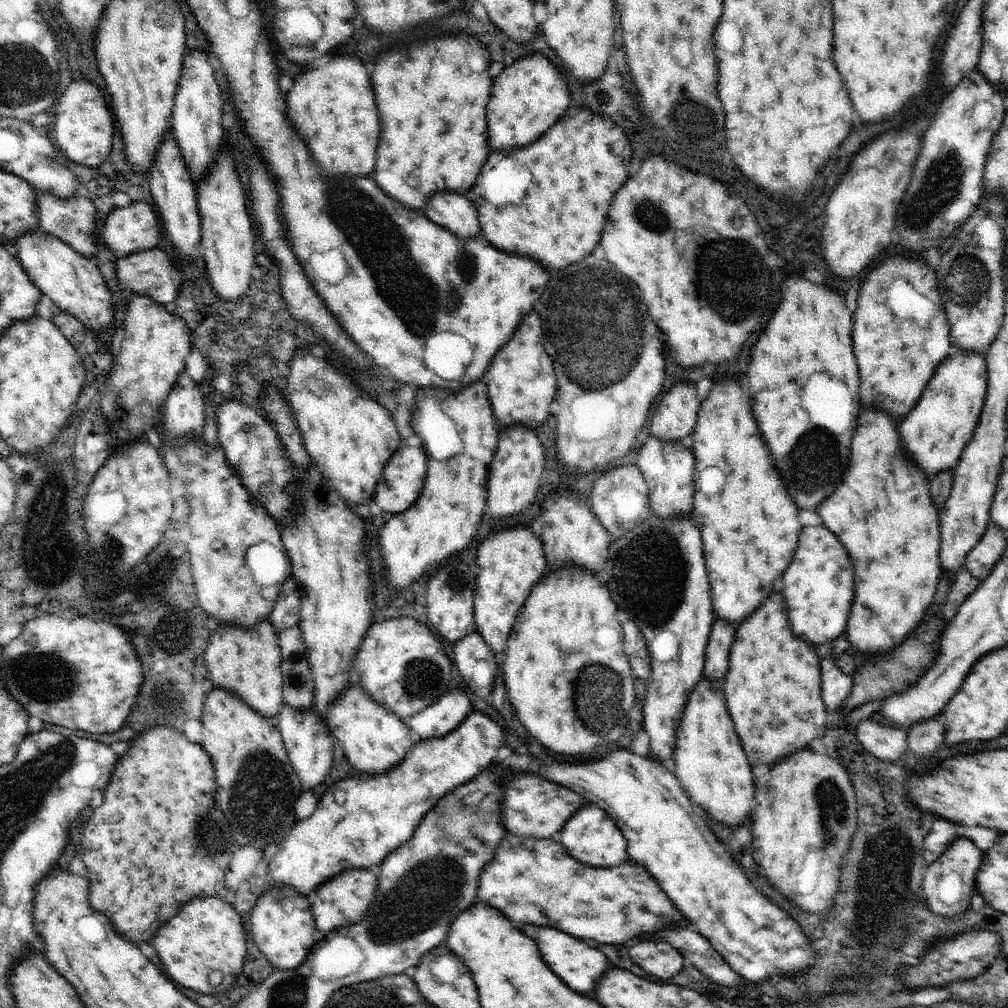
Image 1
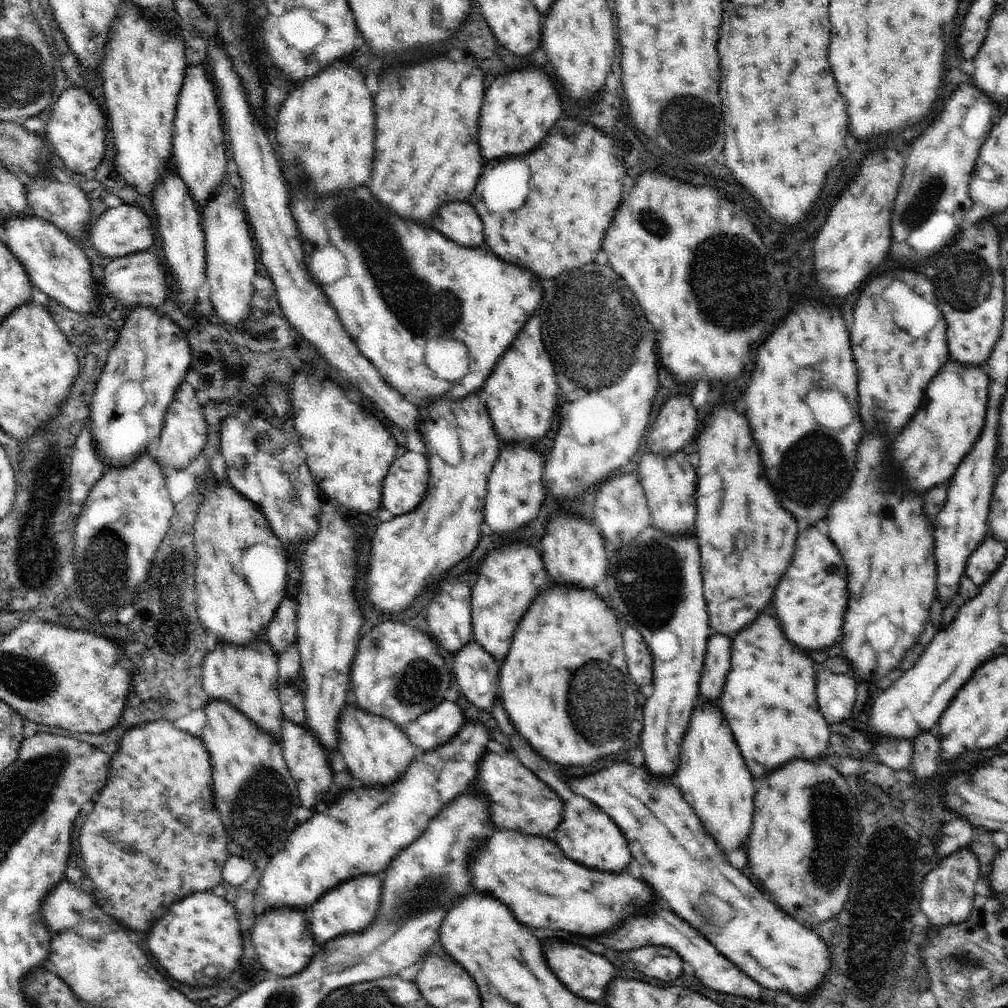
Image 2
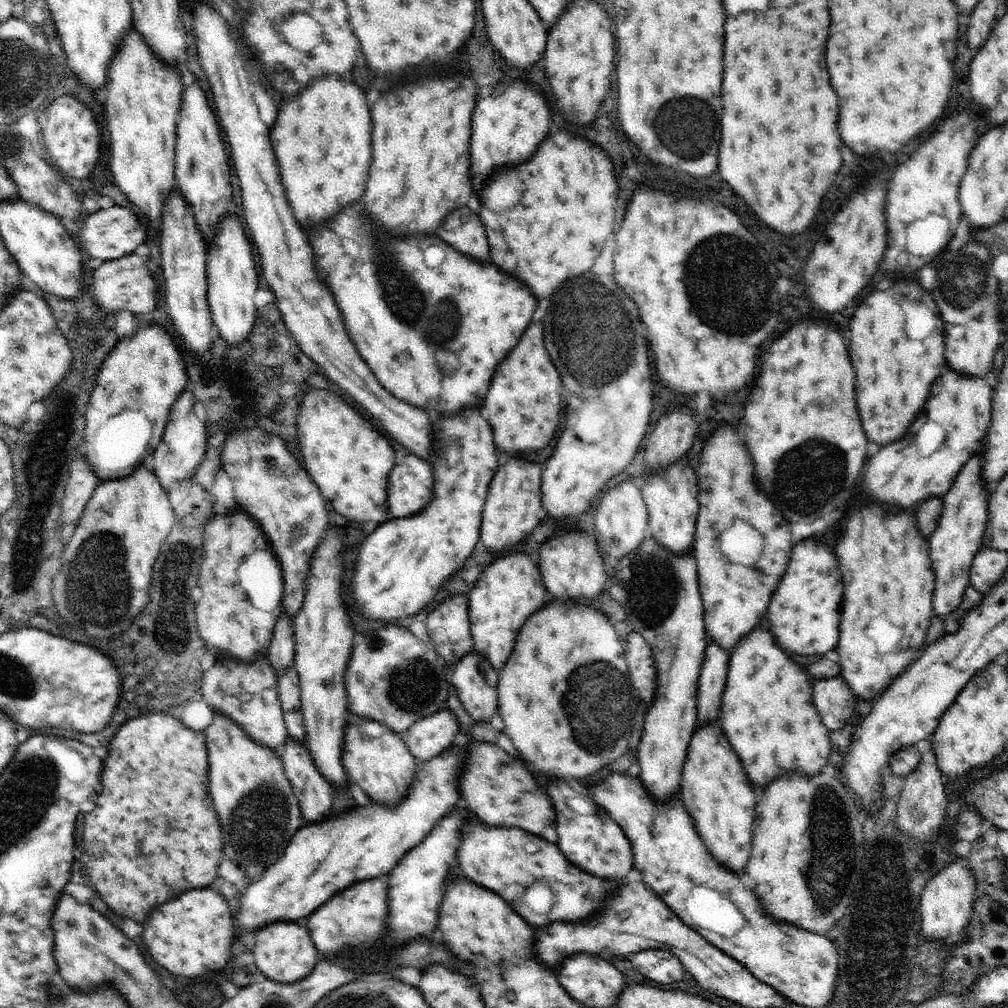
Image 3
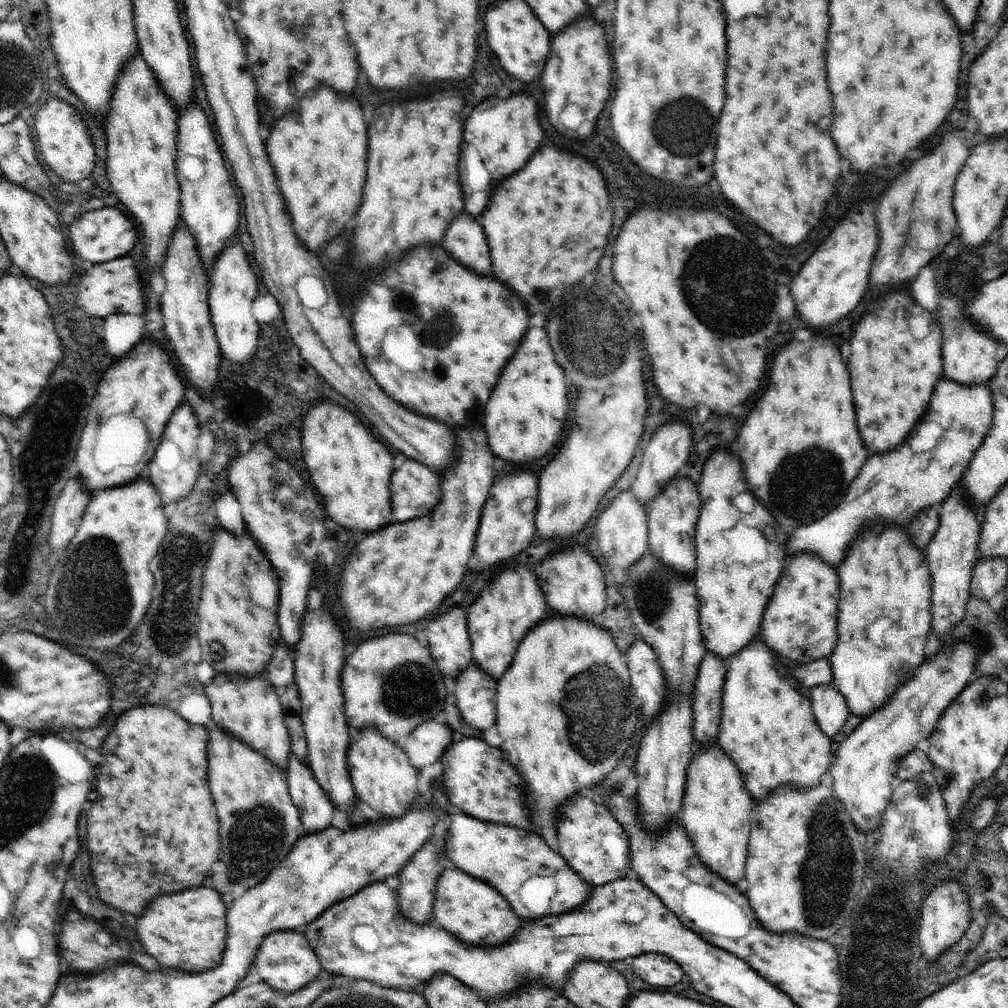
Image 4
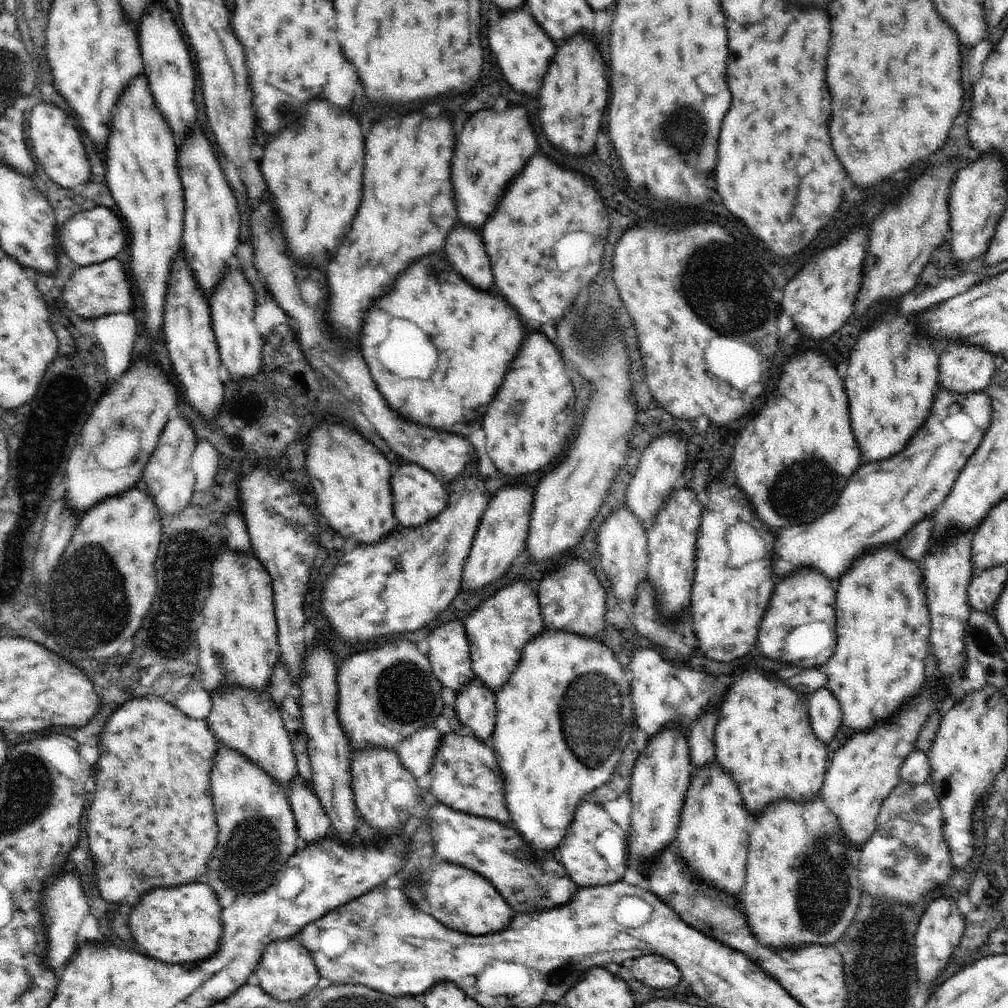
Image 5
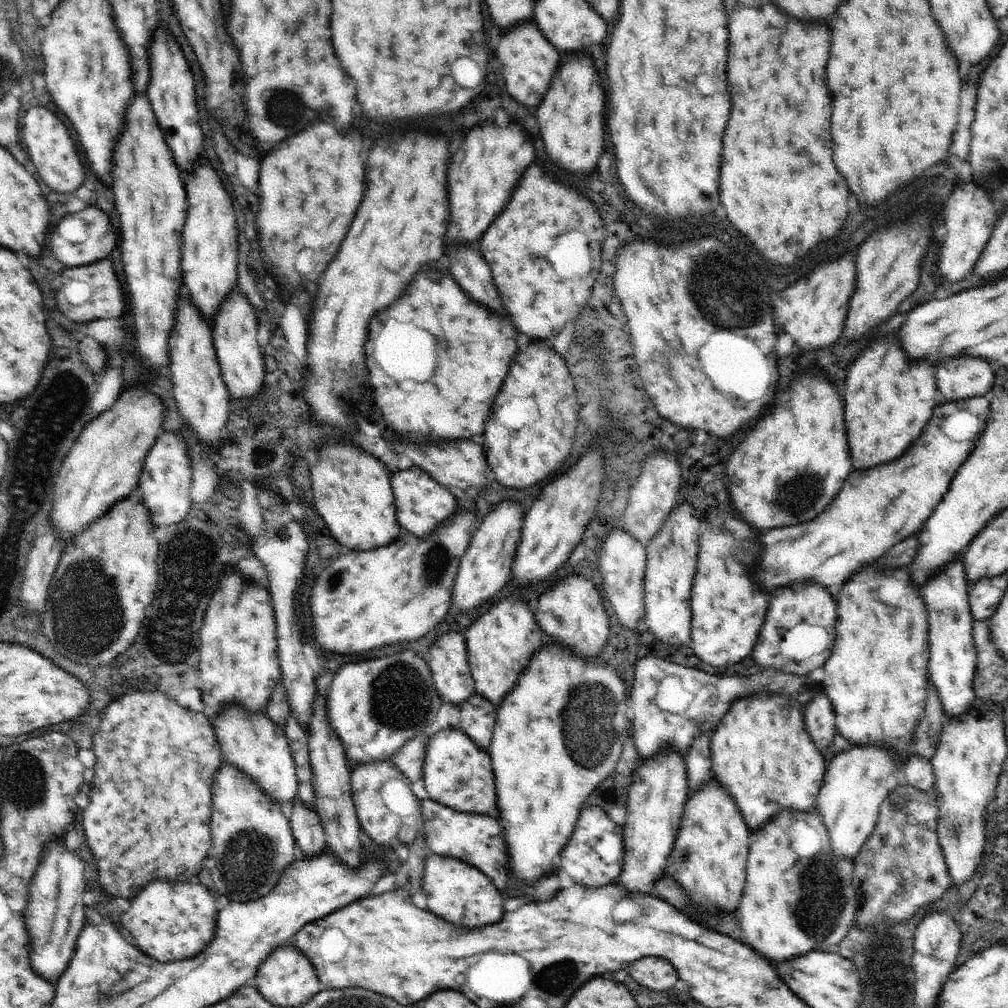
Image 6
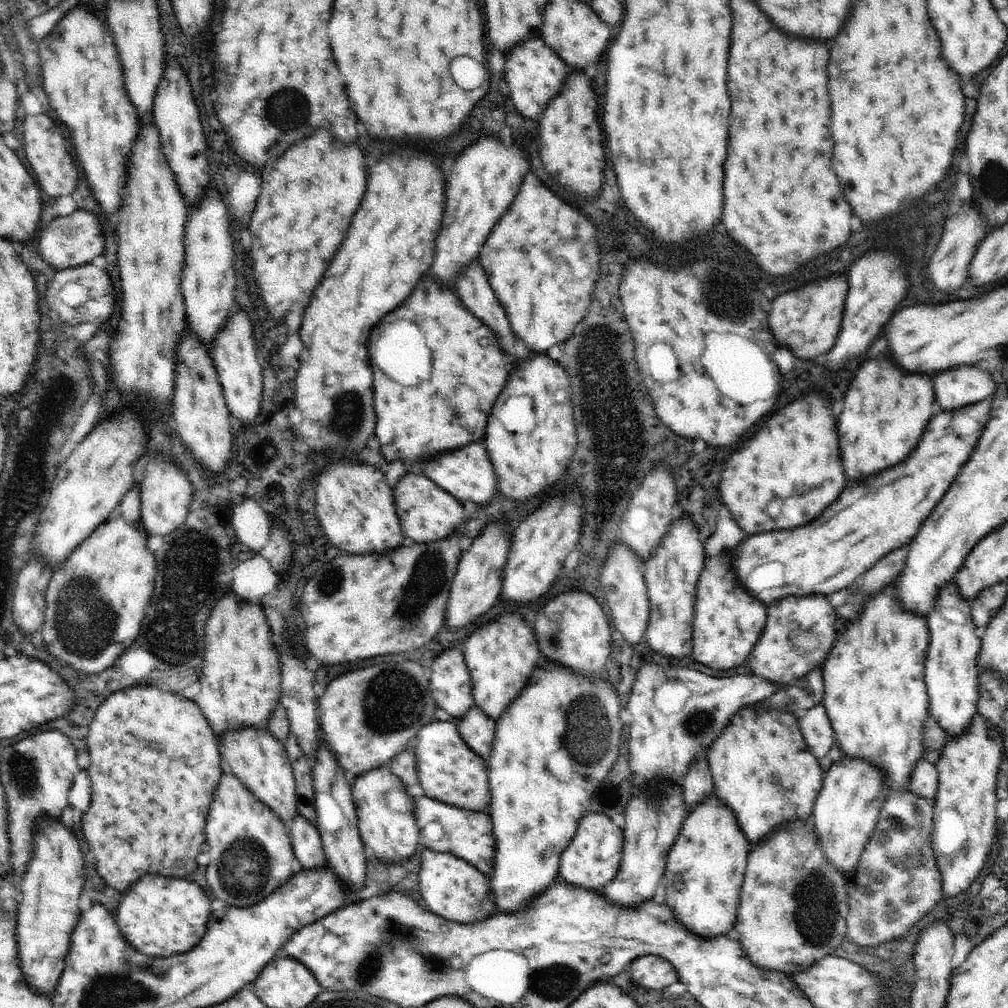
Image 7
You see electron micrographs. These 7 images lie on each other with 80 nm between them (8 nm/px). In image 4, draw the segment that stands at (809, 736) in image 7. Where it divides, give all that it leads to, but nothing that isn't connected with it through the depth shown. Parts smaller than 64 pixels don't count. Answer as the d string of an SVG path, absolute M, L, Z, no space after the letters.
M822 684L811 690L812 710L818 720L818 726L832 738L848 720L850 710L840 692L836 692L834 684Z

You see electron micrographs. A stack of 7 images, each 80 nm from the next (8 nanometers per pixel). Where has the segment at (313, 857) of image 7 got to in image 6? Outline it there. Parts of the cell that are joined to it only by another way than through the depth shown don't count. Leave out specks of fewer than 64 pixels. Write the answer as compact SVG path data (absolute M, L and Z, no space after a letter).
M297 796L288 808L288 815L301 857L320 854L327 844L321 818L315 809L305 805Z

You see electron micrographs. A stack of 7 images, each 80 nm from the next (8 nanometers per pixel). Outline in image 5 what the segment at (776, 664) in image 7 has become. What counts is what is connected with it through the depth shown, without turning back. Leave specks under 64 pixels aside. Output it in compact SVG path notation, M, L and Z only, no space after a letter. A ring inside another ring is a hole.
M802 568L798 570L796 574L790 574L786 576L774 590L772 594L772 600L768 604L768 610L764 614L764 620L762 620L762 626L760 626L760 634L758 634L758 644L762 648L762 654L766 658L772 658L772 660L782 660L782 652L786 652L786 644L788 638L782 638L782 628L792 628L792 632L798 628L800 634L810 634L810 638L824 638L828 640L828 646L814 658L804 658L804 660L796 660L798 666L802 668L812 668L812 666L820 666L824 664L834 648L836 648L836 632L834 632L834 626L836 626L836 614L834 614L834 602L836 602L836 592L832 588L832 582L822 574L818 572L816 568ZM802 628L810 628L810 632L802 632Z

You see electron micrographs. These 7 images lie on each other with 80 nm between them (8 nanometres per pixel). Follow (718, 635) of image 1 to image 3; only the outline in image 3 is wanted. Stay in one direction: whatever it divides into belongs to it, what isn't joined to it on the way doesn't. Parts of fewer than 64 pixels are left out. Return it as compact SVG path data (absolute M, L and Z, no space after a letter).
M716 642L708 644L696 694L700 724L712 722L718 716L718 708L722 704L722 692L726 684L726 674L728 674L728 660L730 660L728 650L724 650Z

